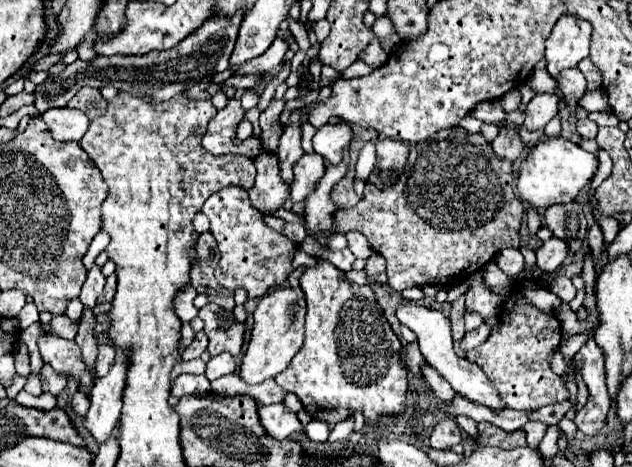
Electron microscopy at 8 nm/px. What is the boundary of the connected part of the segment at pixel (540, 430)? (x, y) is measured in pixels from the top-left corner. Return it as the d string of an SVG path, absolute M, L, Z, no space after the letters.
M526 422L526 426L522 430L526 432L528 446L532 446L536 450L538 444L542 442L544 434L546 434L546 424L542 424L542 422Z

